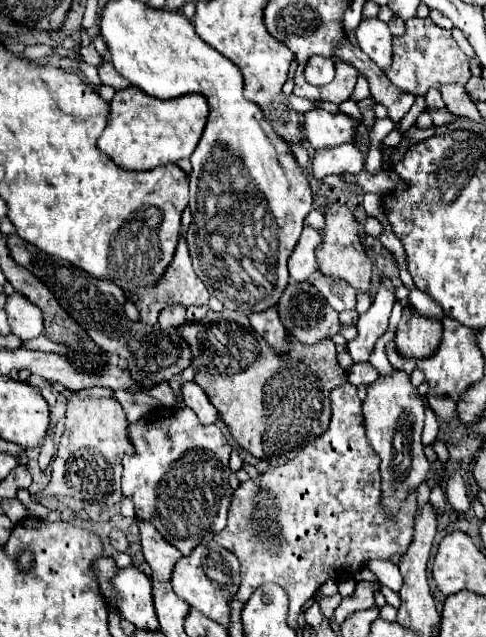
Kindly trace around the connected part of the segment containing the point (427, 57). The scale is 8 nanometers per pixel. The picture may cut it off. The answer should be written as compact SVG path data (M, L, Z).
M430 16L412 18L406 22L406 34L394 38L394 60L386 74L398 88L404 88L404 92L412 92L414 96L424 96L432 86L440 88L450 82L464 86L470 80L466 54L460 50L450 30L444 30L434 24Z

